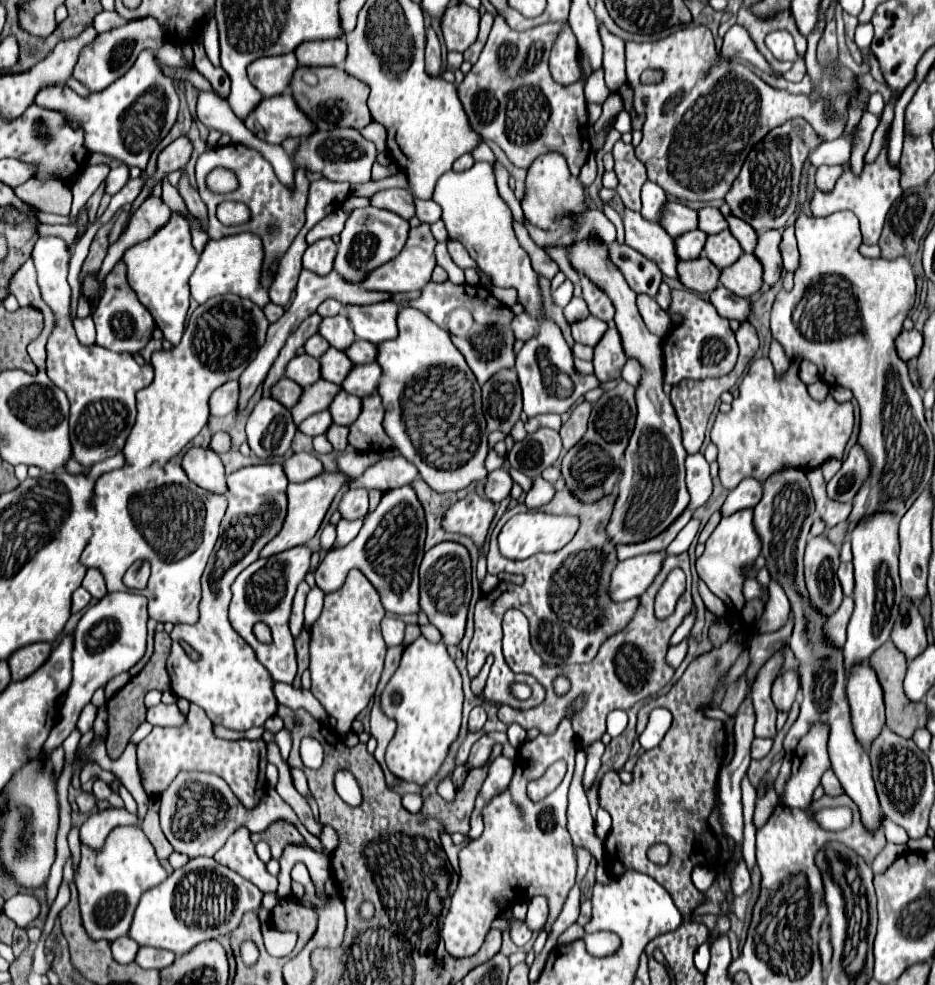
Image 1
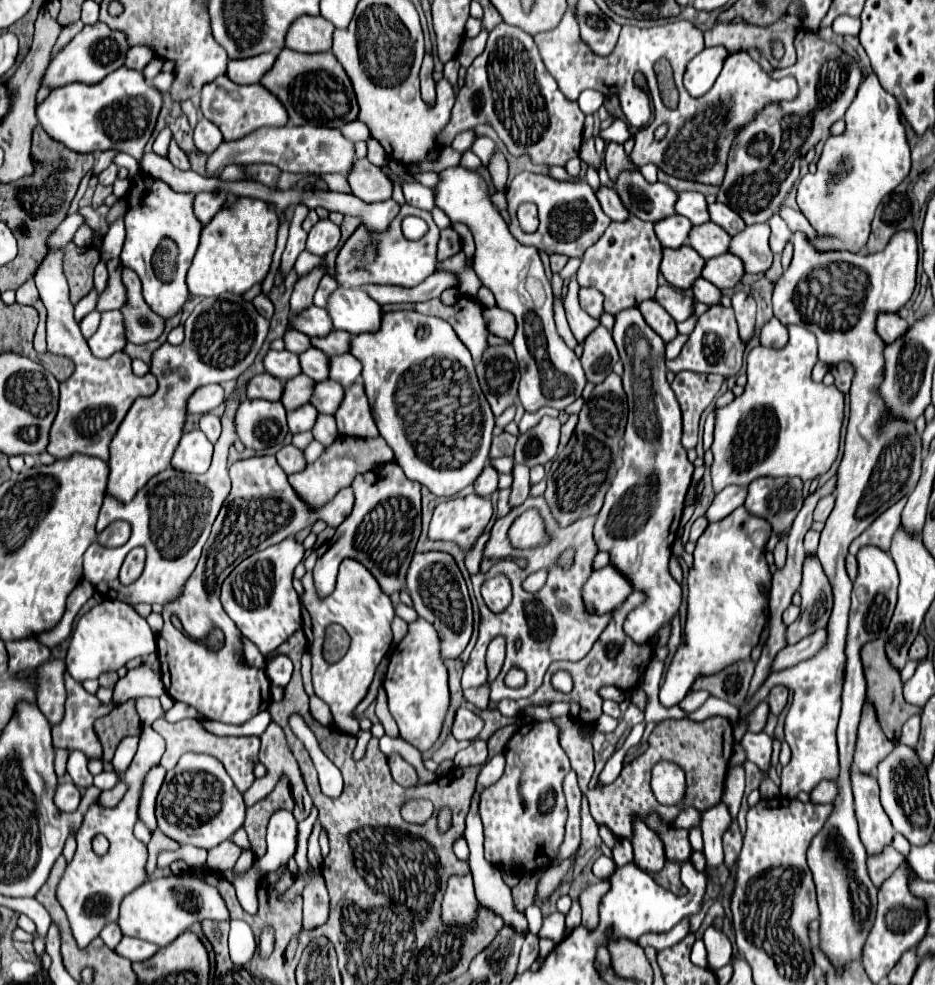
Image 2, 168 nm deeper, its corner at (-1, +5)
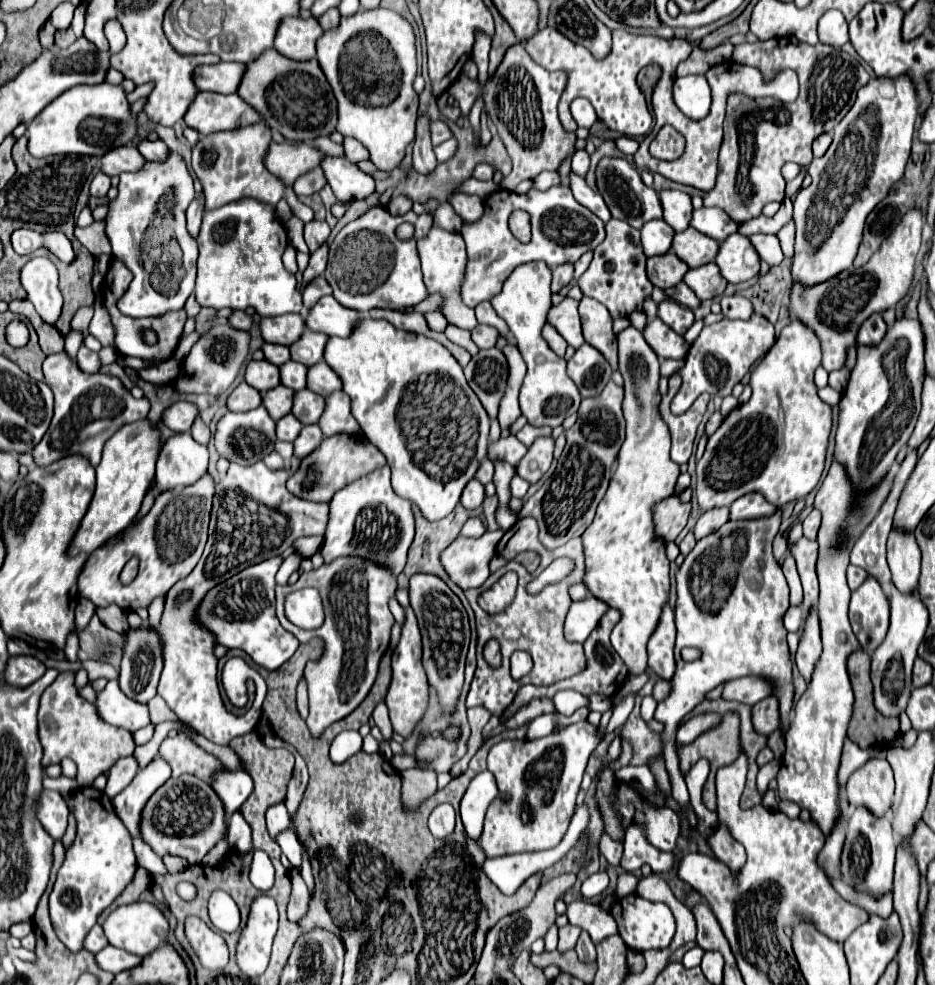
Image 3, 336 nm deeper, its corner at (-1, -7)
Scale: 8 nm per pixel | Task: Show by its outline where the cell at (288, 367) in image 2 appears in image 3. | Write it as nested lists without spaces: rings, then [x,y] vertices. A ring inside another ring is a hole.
[[[251,360],[247,362],[247,368],[245,368],[245,382],[249,386],[253,386],[255,390],[259,392],[265,392],[265,390],[271,390],[273,386],[279,386],[279,378],[277,378],[277,366],[273,366],[271,362],[265,362],[265,360]]]

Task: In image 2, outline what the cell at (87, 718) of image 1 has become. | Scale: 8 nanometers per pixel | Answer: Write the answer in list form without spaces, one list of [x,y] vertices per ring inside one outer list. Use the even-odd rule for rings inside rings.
[[[65,674],[65,688],[65,718],[53,726],[53,746],[81,750],[87,758],[101,758],[101,742],[93,730],[93,722],[105,716],[111,706],[103,706],[97,696],[89,694],[79,682],[69,678],[69,674]]]

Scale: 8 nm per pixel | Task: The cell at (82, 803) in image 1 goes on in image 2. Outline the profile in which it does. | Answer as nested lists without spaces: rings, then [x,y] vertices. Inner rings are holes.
[[[59,784],[57,794],[55,794],[55,804],[63,812],[75,812],[81,802],[81,794],[75,788],[75,784]]]

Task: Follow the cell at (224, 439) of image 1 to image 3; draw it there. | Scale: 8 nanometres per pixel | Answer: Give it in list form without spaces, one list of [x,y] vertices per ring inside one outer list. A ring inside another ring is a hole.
[[[201,416],[195,418],[195,422],[193,422],[193,426],[191,426],[189,432],[191,432],[191,436],[193,436],[197,442],[201,442],[201,444],[205,444],[205,446],[207,446],[207,442],[211,440],[211,430],[207,428],[207,424],[203,424]]]

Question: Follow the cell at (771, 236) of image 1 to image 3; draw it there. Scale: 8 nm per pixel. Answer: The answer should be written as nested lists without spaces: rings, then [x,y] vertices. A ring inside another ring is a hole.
[[[739,232],[719,244],[715,264],[719,266],[721,276],[731,284],[747,282],[759,276],[759,254],[749,238]]]

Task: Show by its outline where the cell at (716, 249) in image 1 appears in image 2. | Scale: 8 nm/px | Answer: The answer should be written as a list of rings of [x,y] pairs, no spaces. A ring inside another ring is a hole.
[[[713,222],[693,226],[693,230],[689,234],[691,248],[695,248],[705,260],[729,252],[729,242],[731,242],[731,236]]]

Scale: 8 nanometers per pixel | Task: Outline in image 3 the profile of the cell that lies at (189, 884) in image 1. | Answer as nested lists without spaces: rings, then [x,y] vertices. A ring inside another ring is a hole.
[[[133,902],[133,904],[125,904],[125,906],[119,906],[115,908],[105,924],[103,924],[103,932],[107,936],[107,942],[115,948],[121,948],[121,950],[127,950],[131,954],[137,954],[137,956],[143,956],[143,954],[149,954],[153,948],[165,944],[165,936],[169,932],[169,922],[165,918],[165,912],[149,902]]]

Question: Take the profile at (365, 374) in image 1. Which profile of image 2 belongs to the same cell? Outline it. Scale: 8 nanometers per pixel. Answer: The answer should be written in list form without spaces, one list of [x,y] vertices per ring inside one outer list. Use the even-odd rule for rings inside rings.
[[[341,354],[337,358],[331,358],[329,378],[339,382],[343,388],[353,386],[353,382],[361,376],[361,372],[363,372],[361,362],[353,354]]]

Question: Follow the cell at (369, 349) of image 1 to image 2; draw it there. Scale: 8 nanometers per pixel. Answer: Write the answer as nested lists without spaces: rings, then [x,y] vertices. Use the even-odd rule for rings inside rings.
[[[335,330],[333,334],[325,336],[325,338],[311,338],[315,348],[325,350],[325,354],[329,356],[337,356],[337,354],[347,354],[351,350],[351,334],[343,332],[343,330]]]

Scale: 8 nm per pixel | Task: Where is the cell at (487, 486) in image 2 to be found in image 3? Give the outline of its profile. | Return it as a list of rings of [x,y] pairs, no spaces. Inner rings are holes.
[[[469,480],[467,486],[463,488],[463,494],[461,494],[461,500],[459,500],[459,502],[461,502],[463,508],[473,510],[473,508],[481,506],[483,498],[485,498],[485,488],[483,488],[483,484],[477,482],[477,480]]]

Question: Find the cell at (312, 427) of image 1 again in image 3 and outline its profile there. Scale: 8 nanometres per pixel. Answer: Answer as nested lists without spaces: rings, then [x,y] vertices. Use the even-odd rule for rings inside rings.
[[[285,414],[285,416],[277,422],[277,438],[279,438],[279,440],[293,442],[293,438],[297,438],[297,432],[301,432],[301,422],[297,422],[291,414]]]

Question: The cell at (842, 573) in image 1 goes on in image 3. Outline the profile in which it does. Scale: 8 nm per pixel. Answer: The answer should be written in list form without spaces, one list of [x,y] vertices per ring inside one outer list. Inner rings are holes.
[[[849,566],[847,568],[847,582],[849,582],[849,588],[851,590],[857,590],[865,580],[867,580],[867,572],[863,568],[857,568],[857,566]]]

